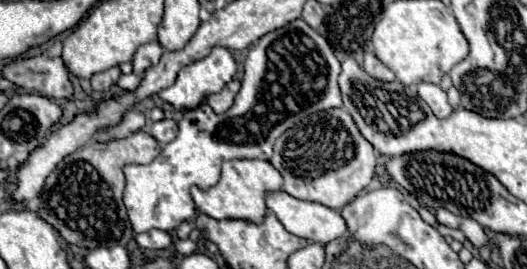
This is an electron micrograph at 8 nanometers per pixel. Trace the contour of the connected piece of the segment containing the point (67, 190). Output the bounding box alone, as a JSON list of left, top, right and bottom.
[40,129,160,249]

